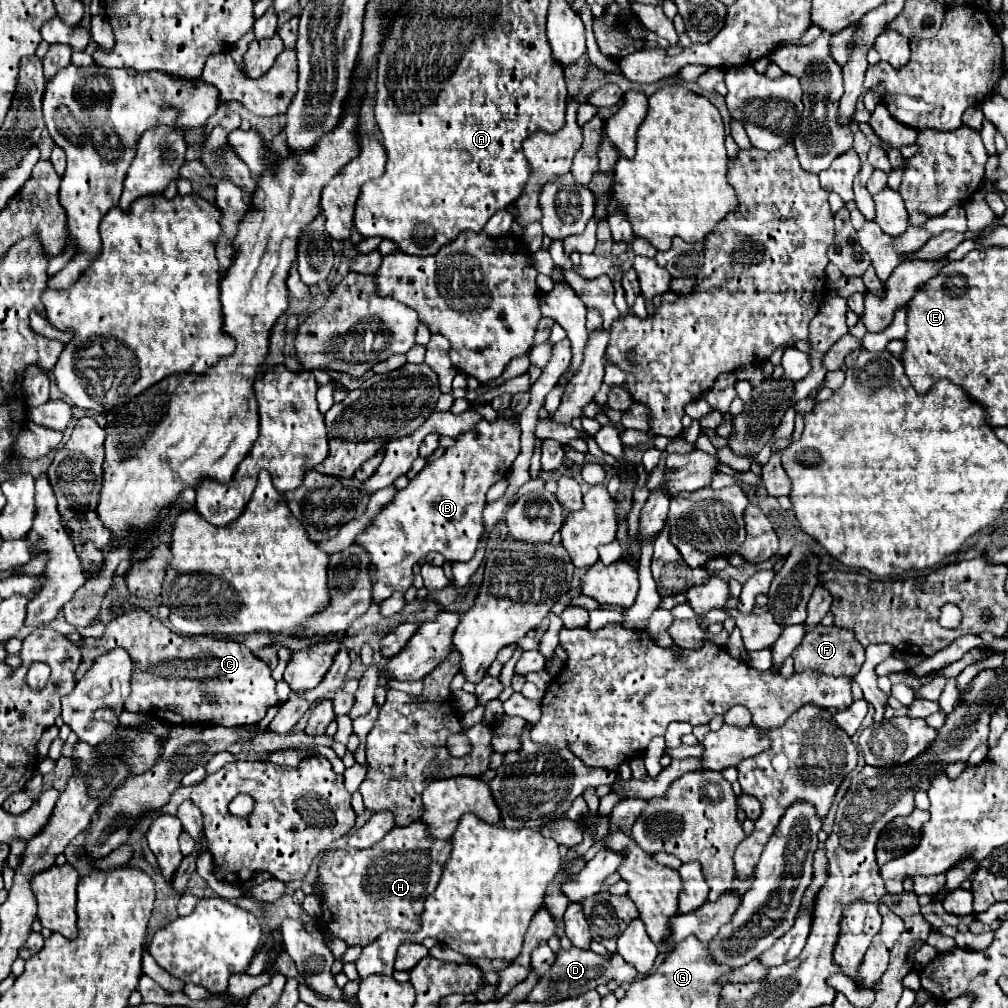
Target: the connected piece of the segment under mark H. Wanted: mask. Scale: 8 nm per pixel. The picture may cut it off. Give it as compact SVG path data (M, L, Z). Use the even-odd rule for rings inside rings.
M416 820L410 826L392 828L378 844L366 850L350 846L338 846L328 850L318 862L318 882L322 884L322 916L318 928L330 934L330 938L346 942L346 946L372 944L386 930L418 932L424 900L426 896L430 896L430 892L434 892L442 876L442 864L450 858L450 848L452 846L448 840L430 838L426 826Z

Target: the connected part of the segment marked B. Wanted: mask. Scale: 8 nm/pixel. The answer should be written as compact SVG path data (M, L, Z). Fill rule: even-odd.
M502 418L496 422L482 420L474 430L460 434L454 446L446 448L440 458L430 462L374 516L370 526L354 540L370 554L370 564L374 568L372 602L380 604L392 596L392 592L404 594L412 586L414 564L432 550L448 556L446 560L452 562L472 560L484 532L482 510L486 506L486 492L494 482L506 478L518 454L520 426Z

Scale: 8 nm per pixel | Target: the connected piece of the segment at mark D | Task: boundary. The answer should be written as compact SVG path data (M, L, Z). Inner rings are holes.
M570 948L570 950L558 950L556 952L556 960L552 964L552 968L540 978L540 982L532 988L530 996L526 996L526 1002L558 1002L558 1000L566 1000L570 996L578 996L586 990L594 990L600 984L608 984L608 980L616 978L618 984L624 982L634 982L638 976L638 972L622 960L622 956L612 954L612 958L602 958L598 954L594 954L592 950L578 950L578 948Z

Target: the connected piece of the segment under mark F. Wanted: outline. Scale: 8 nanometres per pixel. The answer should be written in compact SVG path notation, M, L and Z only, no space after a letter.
M818 624L812 632L808 632L802 640L802 644L792 652L794 658L794 670L816 670L830 676L846 676L854 678L864 662L864 648L854 640L854 634L850 630L842 630L838 626L822 626Z

